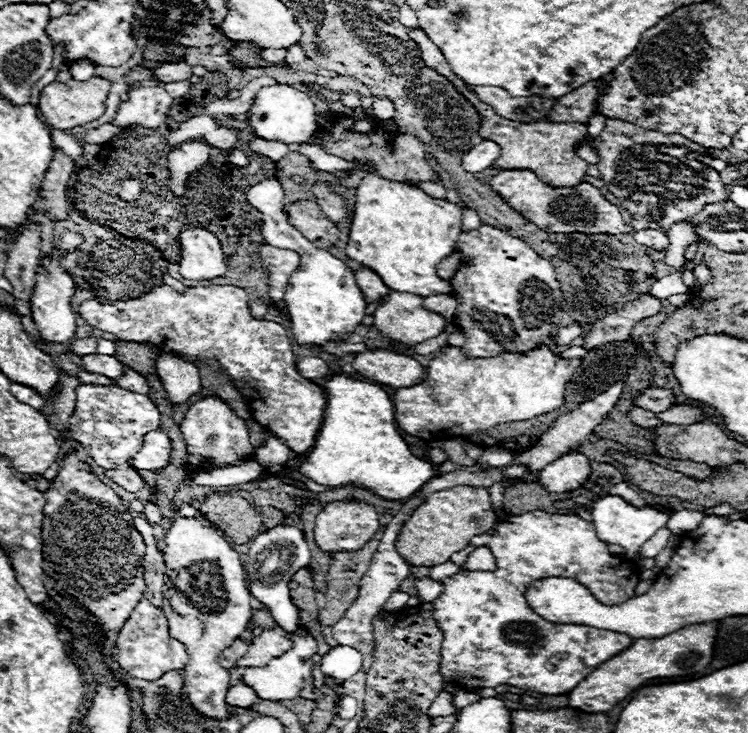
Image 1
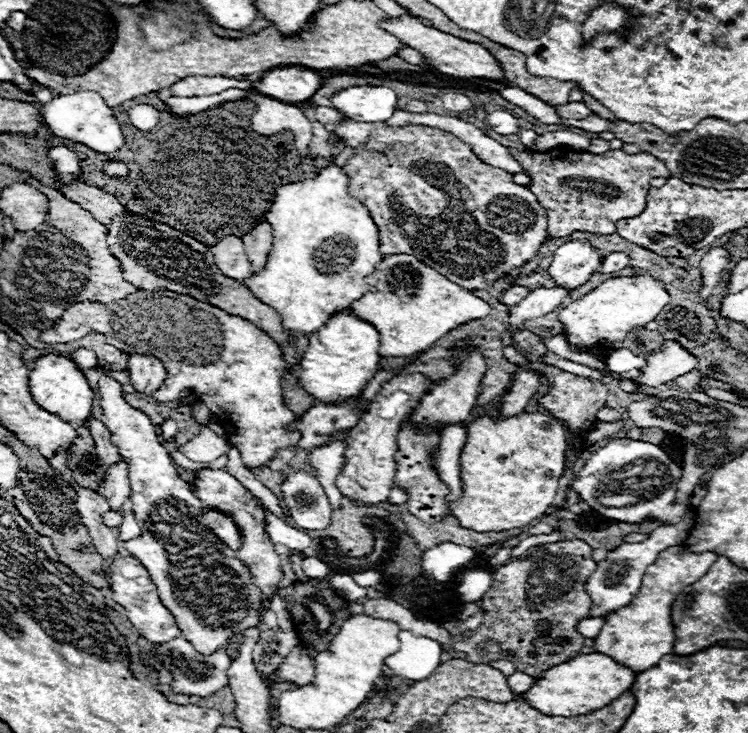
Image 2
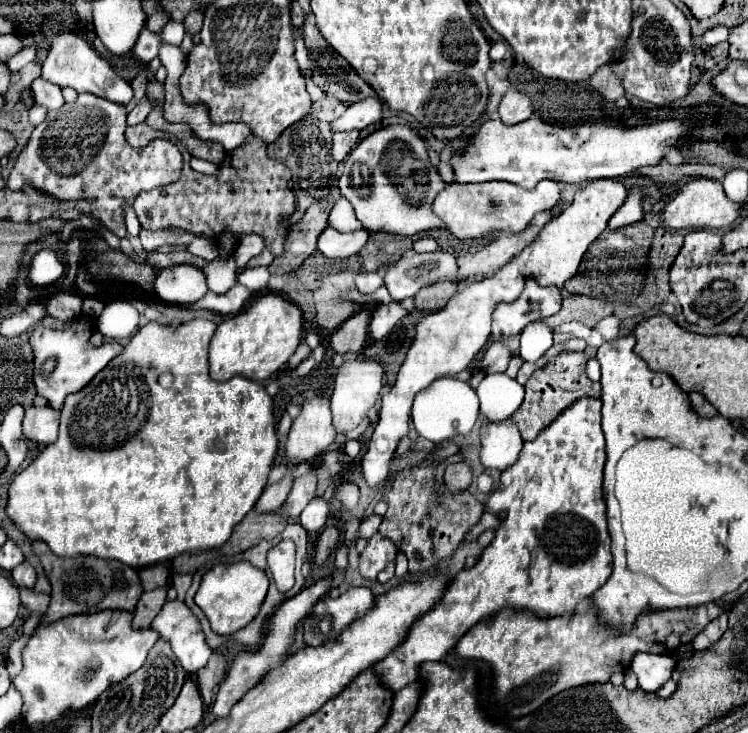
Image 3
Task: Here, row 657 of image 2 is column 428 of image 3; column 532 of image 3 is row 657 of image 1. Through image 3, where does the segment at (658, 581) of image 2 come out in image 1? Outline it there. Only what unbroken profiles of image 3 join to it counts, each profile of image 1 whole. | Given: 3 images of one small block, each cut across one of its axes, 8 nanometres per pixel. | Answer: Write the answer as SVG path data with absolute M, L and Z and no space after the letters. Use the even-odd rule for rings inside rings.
M534 510L534 512L526 512L526 514L522 514L522 516L512 516L512 518L506 518L506 520L502 520L502 522L498 522L498 524L496 524L496 528L492 528L492 532L488 532L488 534L480 534L480 536L476 536L476 538L472 538L472 542L470 542L470 544L468 544L468 546L466 546L466 548L464 548L464 550L460 550L460 552L456 552L456 554L454 554L454 556L452 556L452 558L450 558L450 560L452 560L452 562L454 562L454 564L458 564L458 566L460 566L460 568L462 568L462 570L460 570L460 572L458 572L458 574L454 574L454 576L450 576L450 578L446 578L446 580L444 580L444 592L442 592L442 594L440 594L440 596L438 596L438 598L436 598L436 600L434 600L434 602L432 602L432 608L434 608L434 612L432 612L432 616L434 616L434 620L436 620L436 622L438 622L438 628L440 628L440 630L442 630L442 632L444 632L444 640L442 640L442 648L440 648L440 674L442 674L442 676L444 676L444 682L448 682L448 684L458 684L458 686L464 686L464 688L496 688L496 686L500 686L500 684L508 684L508 686L516 686L516 688L522 688L522 690L528 690L528 692L538 692L538 694L546 694L546 696L558 696L558 694L568 694L568 692L570 692L570 690L572 690L572 688L576 688L576 686L578 686L578 684L580 684L580 682L582 682L582 680L584 680L584 678L586 678L586 676L588 676L588 674L590 674L590 672L592 672L592 670L596 670L596 668L598 668L598 666L600 666L600 664L604 664L604 662L606 662L606 660L610 660L610 658L612 658L612 656L616 656L616 654L620 654L620 652L622 652L622 650L626 650L626 648L628 648L628 646L630 646L630 644L632 644L632 640L630 640L630 638L628 638L628 636L626 636L626 634L618 634L618 632L610 632L610 630L598 630L598 628L592 628L592 626L582 626L582 624L554 624L554 622L548 622L548 620L544 620L544 618L542 618L542 616L540 616L540 614L536 614L536 612L534 612L534 610L532 610L532 608L530 608L530 606L528 606L528 602L526 602L526 598L524 598L524 594L526 594L526 590L528 590L528 588L530 588L530 586L532 586L532 584L534 584L534 582L536 582L536 580L542 580L542 578L552 578L552 576L560 576L560 578L572 578L572 580L576 580L576 582L578 582L578 584L582 584L582 586L588 586L588 588L590 588L590 592L592 592L592 594L594 594L594 598L596 598L596 600L598 600L598 602L602 602L602 604L608 604L608 606L610 606L610 604L622 604L622 602L626 602L626 600L630 600L630 598L634 598L634 588L636 588L636 584L638 584L638 582L640 582L640 570L638 570L638 566L636 566L636 564L630 564L630 562L628 562L628 560L624 560L624 558L618 558L618 556L612 556L612 554L610 554L610 552L608 552L608 546L606 546L606 542L602 542L602 540L598 540L598 536L596 536L596 532L594 532L594 526L592 526L592 522L586 522L586 520L582 520L582 518L578 518L578 516L576 516L576 514L548 514L548 512L542 512L542 510ZM478 546L488 546L488 548L490 548L490 552L492 552L492 554L494 554L494 558L496 558L496 570L494 570L494 572L490 572L490 570L482 570L482 572L470 572L470 570L464 570L464 568L462 568L462 566L464 566L464 564L466 564L466 560L468 560L468 554L470 554L470 552L472 552L472 550L476 550L476 548L478 548Z

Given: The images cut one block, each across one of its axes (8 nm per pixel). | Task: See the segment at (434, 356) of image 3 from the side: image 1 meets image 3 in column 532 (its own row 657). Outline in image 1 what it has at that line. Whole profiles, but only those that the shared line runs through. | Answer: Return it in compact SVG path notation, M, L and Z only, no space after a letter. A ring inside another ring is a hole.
M270 628L250 640L248 652L236 662L236 666L244 666L244 668L264 666L264 664L268 664L268 660L282 656L290 648L292 648L290 634L284 632L282 628Z

